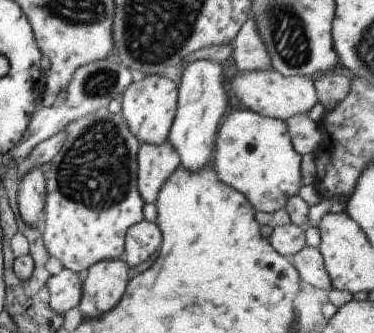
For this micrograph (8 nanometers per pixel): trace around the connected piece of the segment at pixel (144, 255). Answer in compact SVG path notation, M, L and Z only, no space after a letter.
M143 219L131 225L126 230L126 241L121 255L126 267L134 269L136 265L144 263L160 247L161 241L162 237L155 222L148 223Z

